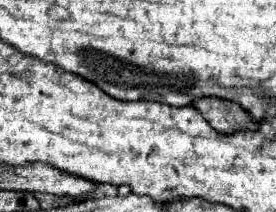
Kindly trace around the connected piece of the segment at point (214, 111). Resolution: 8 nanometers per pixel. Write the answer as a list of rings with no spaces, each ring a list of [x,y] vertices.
[[[203,96],[193,102],[197,110],[201,110],[203,118],[217,130],[217,132],[233,132],[239,128],[255,128],[255,122],[239,104],[229,100],[219,100],[215,96]]]

